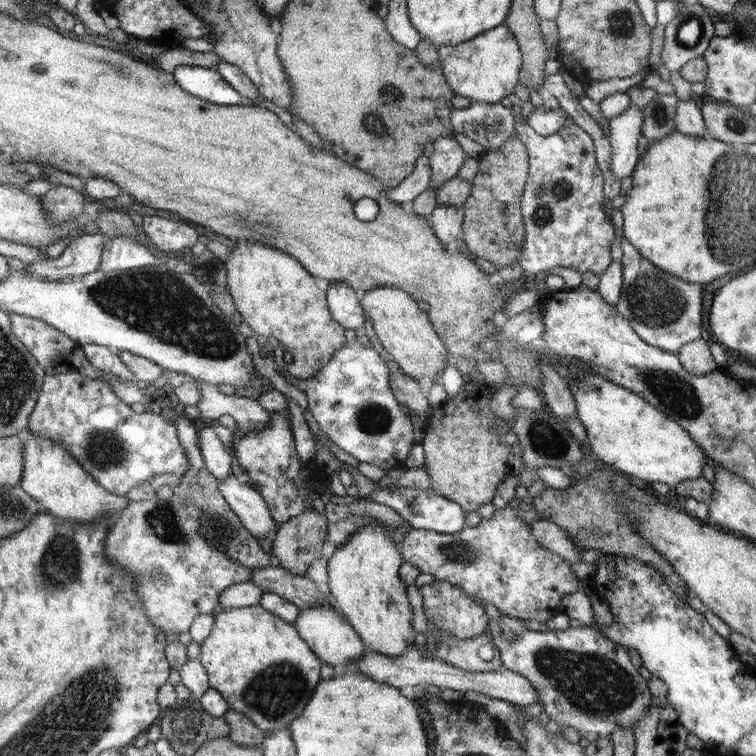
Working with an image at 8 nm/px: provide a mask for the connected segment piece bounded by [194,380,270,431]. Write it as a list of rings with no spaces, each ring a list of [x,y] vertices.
[[[194,380],[201,394],[201,401],[195,405],[204,418],[219,419],[233,417],[239,429],[255,431],[269,423],[270,411],[258,400],[240,395],[222,393],[218,386]]]

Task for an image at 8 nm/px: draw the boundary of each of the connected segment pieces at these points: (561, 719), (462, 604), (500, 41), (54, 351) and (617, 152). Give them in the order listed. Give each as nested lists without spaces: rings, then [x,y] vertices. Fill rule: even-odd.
[[[501,614],[498,621],[490,621],[490,628],[490,639],[500,653],[504,668],[525,676],[532,683],[538,693],[539,703],[544,707],[544,718],[555,729],[574,728],[582,738],[592,743],[602,737],[610,737],[616,729],[633,729],[648,713],[648,704],[652,698],[648,696],[649,682],[638,674],[636,666],[626,654],[627,650],[608,640],[601,633],[600,627],[534,631],[526,628],[522,619]]]
[[[436,580],[432,584],[421,586],[423,596],[423,609],[427,620],[439,630],[447,632],[460,640],[482,636],[488,628],[488,616],[484,612],[484,606],[474,602],[468,593],[462,592],[461,588],[452,586],[444,580]]]
[[[504,24],[484,32],[475,39],[454,46],[441,46],[437,49],[443,72],[454,92],[472,102],[498,103],[501,98],[512,97],[514,86],[521,74],[519,44],[514,34]]]
[[[9,313],[9,317],[10,320],[12,320],[13,333],[17,336],[17,339],[20,340],[31,353],[33,353],[38,364],[41,364],[42,368],[45,368],[46,375],[58,375],[64,374],[64,372],[78,372],[78,374],[82,374],[82,376],[94,380],[103,380],[108,384],[112,381],[122,380],[120,377],[96,369],[96,367],[90,363],[85,352],[81,349],[81,345],[71,337],[66,336],[66,333],[63,333],[60,329],[54,328],[50,323],[37,318],[14,313]]]
[[[633,101],[621,115],[607,120],[611,167],[617,179],[631,176],[641,159],[638,155],[638,140],[645,129],[644,120],[643,110],[636,107]]]

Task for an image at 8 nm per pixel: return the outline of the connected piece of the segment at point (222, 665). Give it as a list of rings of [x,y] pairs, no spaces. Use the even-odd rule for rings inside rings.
[[[259,604],[244,608],[228,608],[214,614],[214,624],[208,638],[201,642],[199,661],[206,669],[209,686],[216,689],[229,704],[230,709],[246,714],[262,731],[280,731],[308,704],[316,684],[320,682],[320,660],[310,650],[300,633],[290,622],[268,612]]]

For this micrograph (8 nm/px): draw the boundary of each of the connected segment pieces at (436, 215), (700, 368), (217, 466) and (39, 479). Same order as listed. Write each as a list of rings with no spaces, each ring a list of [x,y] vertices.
[[[438,204],[428,221],[438,240],[448,245],[451,241],[457,240],[458,234],[463,230],[462,206]]]
[[[706,339],[695,340],[685,344],[677,355],[681,359],[682,367],[686,372],[694,376],[705,376],[718,370],[719,365],[715,362]]]
[[[210,427],[200,428],[198,430],[198,444],[201,455],[204,457],[206,468],[218,480],[225,476],[232,475],[232,463],[234,458],[226,450],[222,440],[218,438],[214,429]]]
[[[30,430],[28,439],[23,444],[24,478],[18,486],[42,504],[47,514],[68,522],[84,524],[95,522],[102,517],[114,520],[126,506],[129,506],[127,497],[111,493],[103,485],[98,484],[66,448],[62,448],[49,438],[34,436]]]

